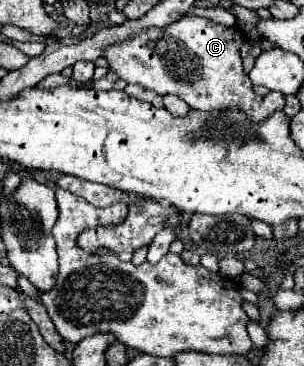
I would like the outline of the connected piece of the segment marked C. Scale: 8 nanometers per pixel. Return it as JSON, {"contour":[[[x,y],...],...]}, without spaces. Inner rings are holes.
{"contour":[[[191,16],[165,28],[149,28],[125,42],[111,44],[101,56],[109,62],[109,70],[129,84],[139,84],[161,96],[177,94],[197,110],[241,108],[251,120],[261,122],[271,112],[283,110],[285,96],[281,96],[281,92],[269,92],[267,96],[257,96],[253,92],[253,84],[241,64],[239,46],[243,42],[245,36],[235,26],[221,26]]]}

